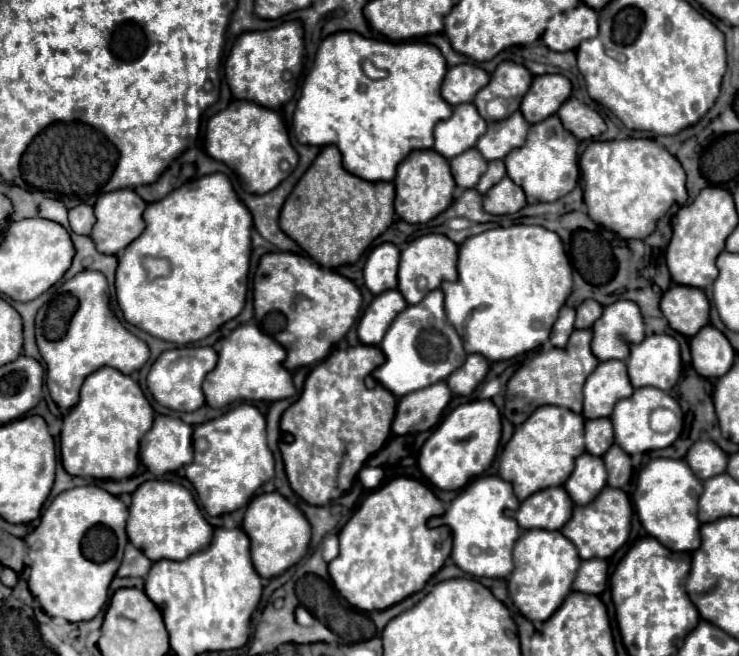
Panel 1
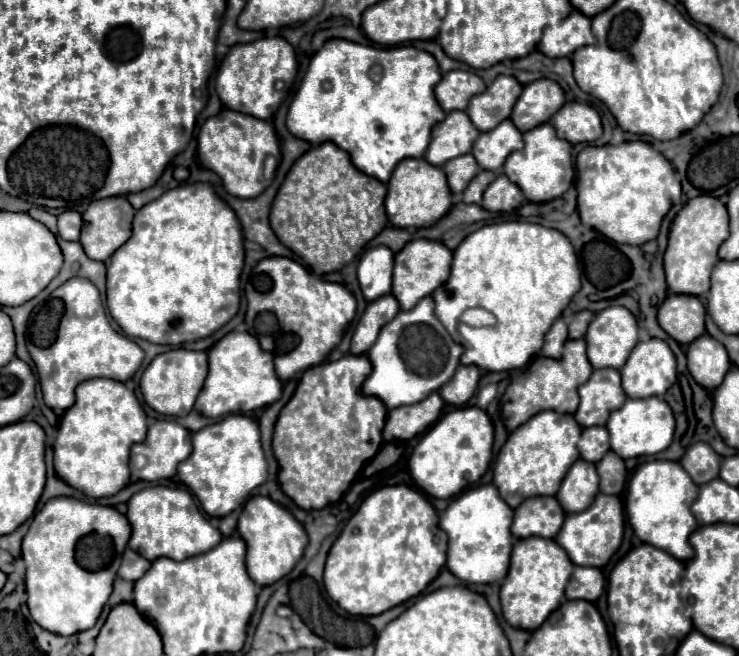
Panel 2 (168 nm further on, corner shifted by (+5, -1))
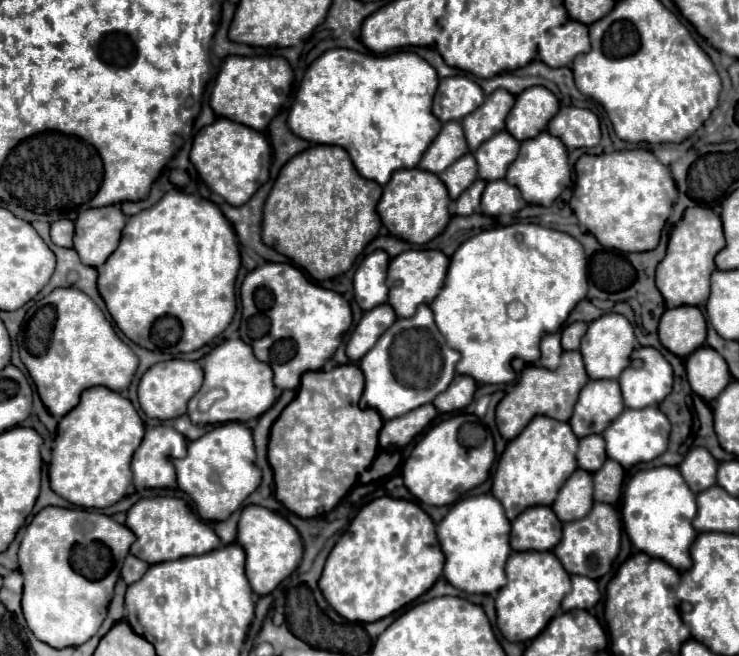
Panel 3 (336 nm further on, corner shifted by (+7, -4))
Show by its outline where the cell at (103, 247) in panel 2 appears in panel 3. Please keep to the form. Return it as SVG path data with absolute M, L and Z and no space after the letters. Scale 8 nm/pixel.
M118 205L86 209L76 219L74 249L84 265L100 267L120 243L126 215Z

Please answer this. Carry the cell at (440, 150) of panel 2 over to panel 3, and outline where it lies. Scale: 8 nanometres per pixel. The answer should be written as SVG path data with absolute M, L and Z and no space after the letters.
M448 121L442 125L440 135L434 139L430 149L424 153L418 167L430 173L440 173L442 169L452 165L458 157L466 155L468 151L470 149L468 149L460 121Z

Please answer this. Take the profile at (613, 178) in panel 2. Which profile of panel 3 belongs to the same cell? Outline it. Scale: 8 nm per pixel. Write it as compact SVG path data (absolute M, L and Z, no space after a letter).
M628 149L602 155L582 155L576 165L576 187L570 207L578 223L604 247L622 253L650 251L658 245L662 227L676 201L676 183L670 169L648 149Z

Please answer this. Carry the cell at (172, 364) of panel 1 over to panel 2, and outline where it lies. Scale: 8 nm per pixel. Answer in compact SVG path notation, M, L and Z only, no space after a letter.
M170 350L164 354L158 354L148 368L144 370L140 378L140 390L144 396L144 402L166 416L186 416L196 402L198 392L202 390L202 384L208 374L208 356L206 352L194 352L194 350Z

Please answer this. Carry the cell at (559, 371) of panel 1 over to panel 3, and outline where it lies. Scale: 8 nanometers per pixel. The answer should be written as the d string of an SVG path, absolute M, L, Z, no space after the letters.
M564 351L562 363L554 371L540 367L540 365L532 365L530 369L526 369L526 373L522 373L522 377L496 407L496 425L498 425L500 435L504 439L514 439L536 415L546 415L558 421L568 421L578 401L578 393L586 385L586 381L588 381L588 373L584 369L582 355L578 351Z

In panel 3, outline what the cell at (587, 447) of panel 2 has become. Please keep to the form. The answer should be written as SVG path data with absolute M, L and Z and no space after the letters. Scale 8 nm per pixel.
M588 435L580 439L580 447L576 453L578 467L586 469L590 473L598 471L602 467L602 461L606 461L606 451L604 451L604 439L602 435Z

